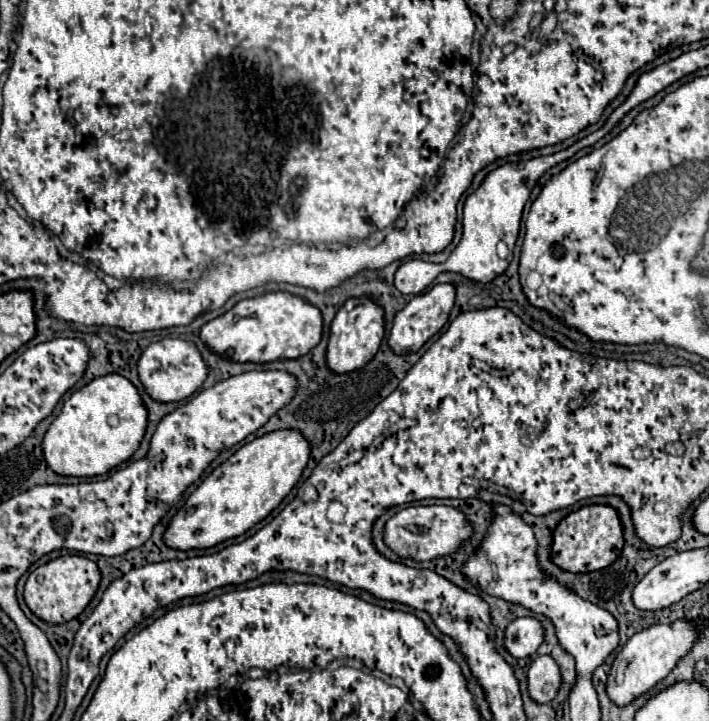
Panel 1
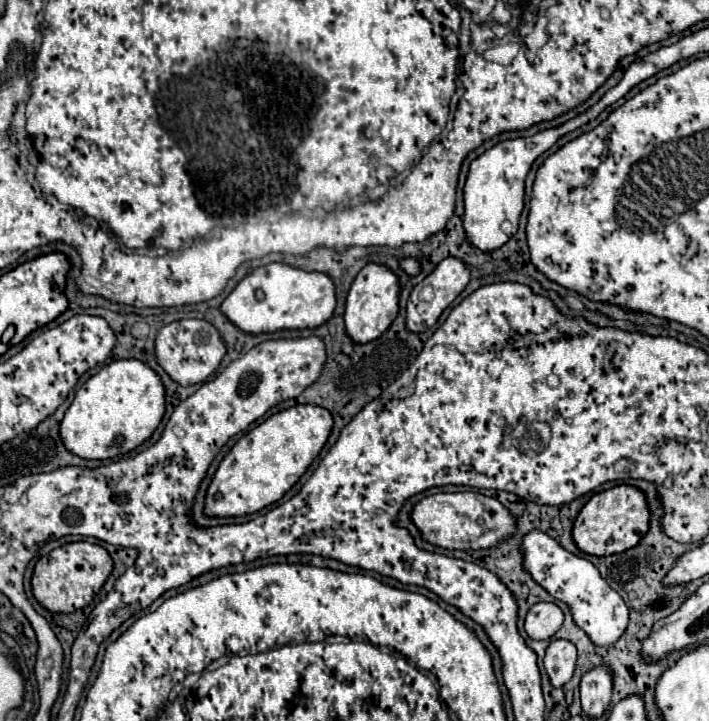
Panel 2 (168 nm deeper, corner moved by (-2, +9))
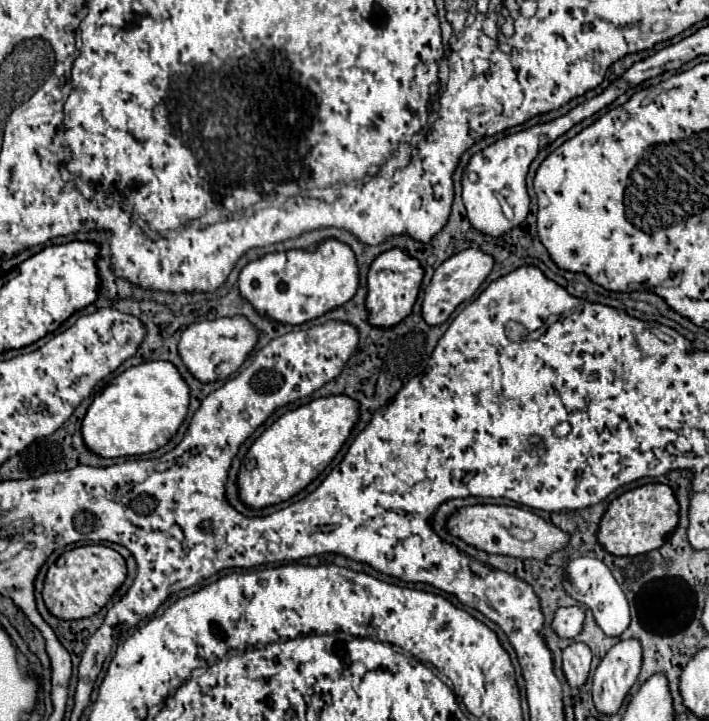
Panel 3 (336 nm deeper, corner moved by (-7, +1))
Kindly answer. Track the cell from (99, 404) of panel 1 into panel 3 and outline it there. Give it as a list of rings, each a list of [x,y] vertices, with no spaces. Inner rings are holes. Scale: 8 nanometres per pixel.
[[[150,361],[126,369],[92,401],[84,421],[86,447],[100,457],[144,455],[164,447],[186,419],[190,387],[170,361]]]

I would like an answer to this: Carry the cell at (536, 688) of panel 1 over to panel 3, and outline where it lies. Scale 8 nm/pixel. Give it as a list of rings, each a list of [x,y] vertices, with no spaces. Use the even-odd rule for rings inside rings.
[[[574,641],[570,647],[564,649],[562,663],[564,663],[564,673],[566,673],[570,687],[582,687],[590,673],[592,651],[590,647],[586,647],[586,643]]]

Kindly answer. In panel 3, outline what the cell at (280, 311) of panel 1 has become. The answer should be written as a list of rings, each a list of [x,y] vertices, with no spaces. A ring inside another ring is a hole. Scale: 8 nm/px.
[[[324,239],[316,245],[314,251],[290,249],[258,257],[240,271],[238,279],[244,299],[248,299],[260,313],[268,315],[270,319],[290,325],[300,325],[320,317],[334,307],[344,305],[354,297],[358,283],[360,273],[354,251],[338,239]]]

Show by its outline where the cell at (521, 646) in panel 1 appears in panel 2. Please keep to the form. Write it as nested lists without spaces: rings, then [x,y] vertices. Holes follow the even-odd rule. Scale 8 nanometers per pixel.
[[[535,603],[525,617],[525,631],[531,639],[541,641],[557,633],[563,623],[563,613],[555,603]]]

